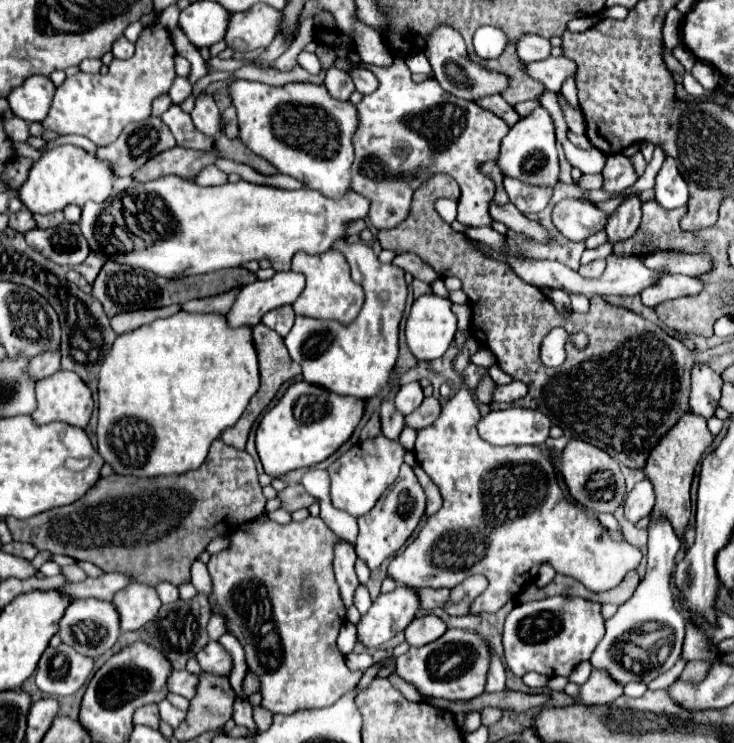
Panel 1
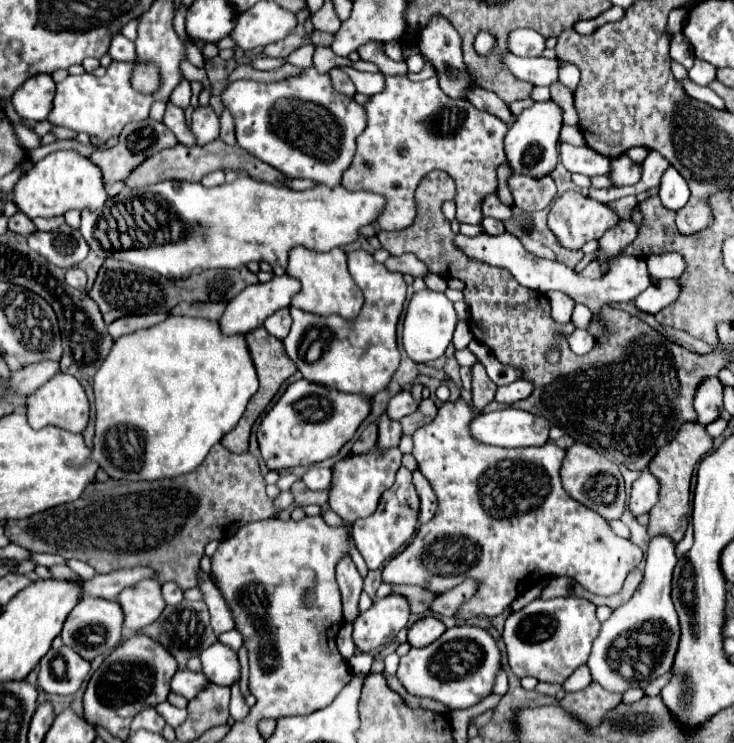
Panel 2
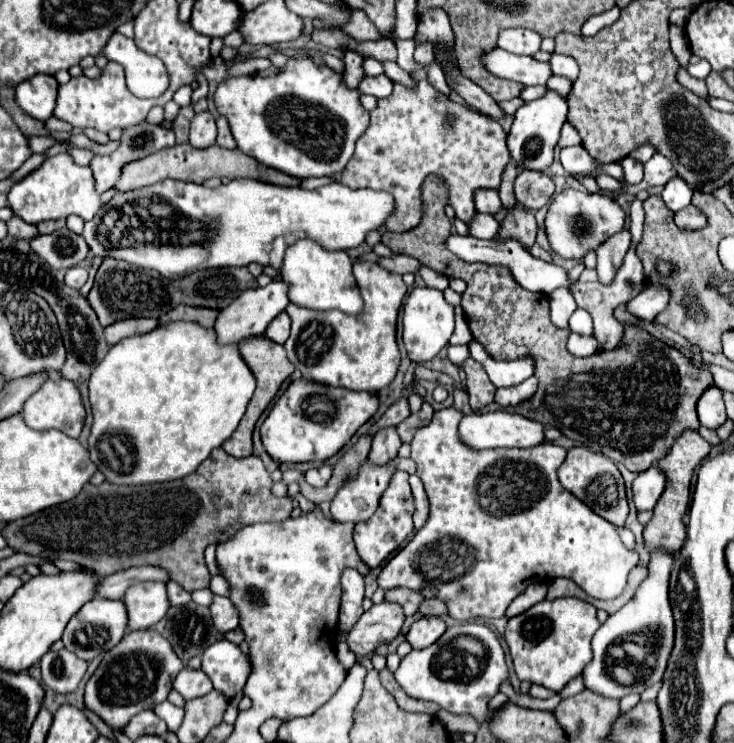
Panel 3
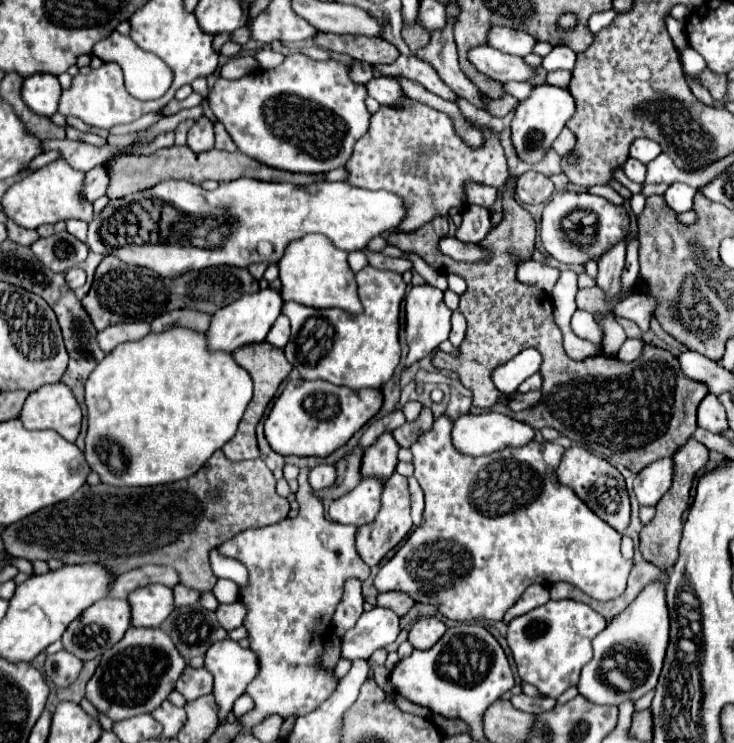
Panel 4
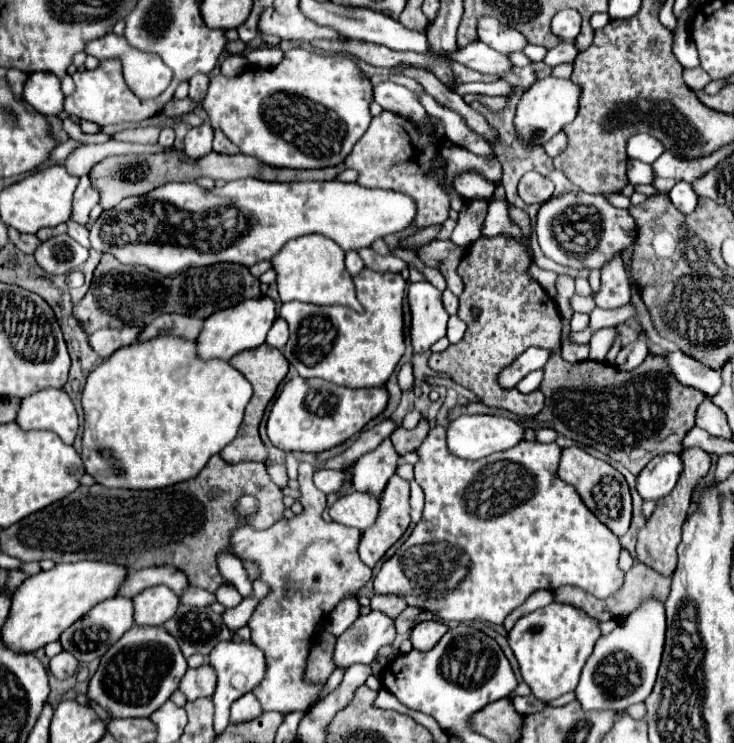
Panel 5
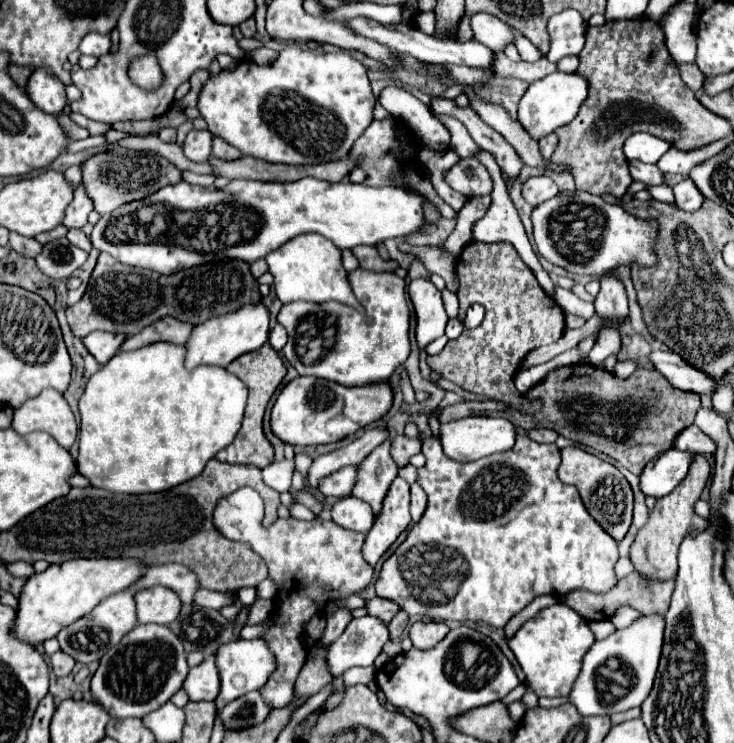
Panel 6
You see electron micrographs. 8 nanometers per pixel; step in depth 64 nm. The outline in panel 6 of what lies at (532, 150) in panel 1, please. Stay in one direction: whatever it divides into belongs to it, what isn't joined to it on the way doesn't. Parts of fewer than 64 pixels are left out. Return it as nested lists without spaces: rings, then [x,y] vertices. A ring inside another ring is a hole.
[[[552,72],[544,76],[542,80],[536,80],[530,84],[530,88],[526,90],[518,106],[518,122],[524,126],[524,130],[532,138],[544,138],[546,134],[554,132],[556,128],[572,122],[574,116],[578,114],[580,104],[586,100],[586,96],[588,96],[588,80],[584,80],[582,74]]]

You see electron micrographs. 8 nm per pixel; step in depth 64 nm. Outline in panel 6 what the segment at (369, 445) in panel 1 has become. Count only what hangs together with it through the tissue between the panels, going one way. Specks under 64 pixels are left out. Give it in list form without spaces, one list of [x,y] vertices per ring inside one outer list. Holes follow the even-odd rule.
[[[348,496],[348,498],[340,498],[332,506],[332,520],[346,530],[366,534],[374,524],[374,514],[366,502],[358,500],[354,496]]]

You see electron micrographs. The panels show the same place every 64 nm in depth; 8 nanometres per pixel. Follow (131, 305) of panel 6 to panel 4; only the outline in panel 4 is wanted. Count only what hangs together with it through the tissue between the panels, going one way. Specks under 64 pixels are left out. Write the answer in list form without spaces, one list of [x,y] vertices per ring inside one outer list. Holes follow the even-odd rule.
[[[104,256],[104,260],[100,262],[100,266],[96,268],[94,274],[94,284],[90,288],[90,292],[82,298],[82,304],[94,324],[96,330],[104,330],[110,324],[124,324],[124,322],[152,322],[158,314],[176,310],[176,308],[192,308],[198,312],[208,312],[214,314],[216,310],[232,304],[234,300],[238,300],[244,294],[252,294],[258,292],[258,280],[250,276],[250,272],[246,268],[236,268],[236,266],[214,266],[214,268],[204,268],[204,270],[192,270],[186,272],[178,278],[162,278],[156,272],[148,270],[148,268],[140,268],[140,266],[130,266],[120,262],[116,256]]]

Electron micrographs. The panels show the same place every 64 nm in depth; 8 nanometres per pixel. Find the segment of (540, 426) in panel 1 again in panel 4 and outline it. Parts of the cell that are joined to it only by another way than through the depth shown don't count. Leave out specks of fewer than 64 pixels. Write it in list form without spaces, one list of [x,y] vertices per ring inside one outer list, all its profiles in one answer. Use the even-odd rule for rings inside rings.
[[[488,412],[488,414],[462,414],[452,426],[452,444],[466,456],[486,456],[510,446],[524,446],[534,438],[534,428],[512,420],[510,416]]]

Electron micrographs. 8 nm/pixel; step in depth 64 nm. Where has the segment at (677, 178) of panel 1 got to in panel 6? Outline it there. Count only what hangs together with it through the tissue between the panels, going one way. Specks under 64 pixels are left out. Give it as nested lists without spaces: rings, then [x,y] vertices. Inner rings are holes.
[[[686,178],[674,186],[674,196],[676,196],[676,206],[682,210],[688,210],[688,212],[698,210],[704,202],[704,196],[700,194],[700,190],[696,188],[696,184],[690,178]]]

